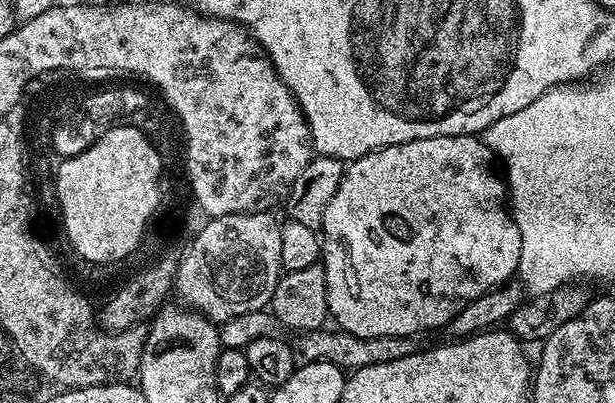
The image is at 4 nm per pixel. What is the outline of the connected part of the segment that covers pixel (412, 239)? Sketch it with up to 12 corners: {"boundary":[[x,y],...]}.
{"boundary":[[495,156],[352,160],[323,213],[349,331],[444,328],[517,275]]}

